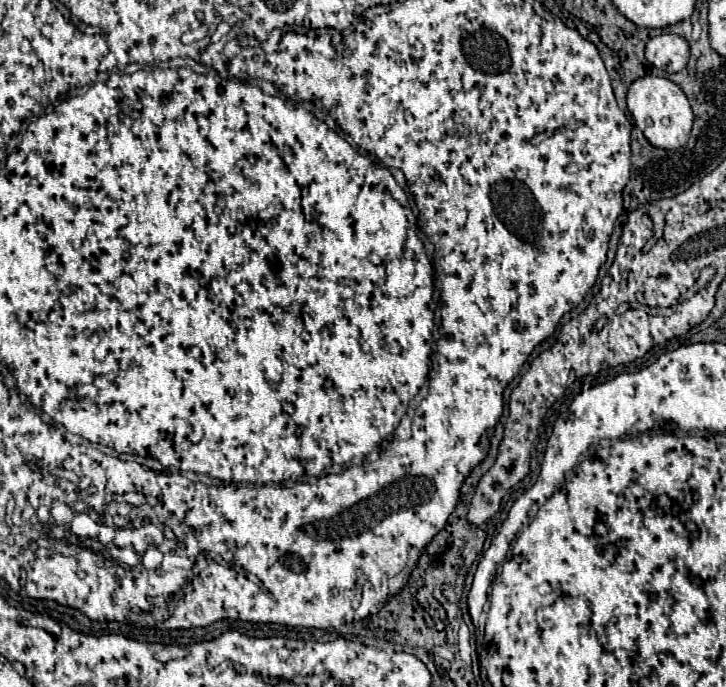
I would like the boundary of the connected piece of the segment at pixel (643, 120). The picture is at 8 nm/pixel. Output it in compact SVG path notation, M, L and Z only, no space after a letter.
M646 74L644 78L634 80L628 90L628 110L630 110L636 126L644 132L646 140L652 146L662 148L662 150L678 150L688 144L694 114L692 114L690 102L684 96L684 92L668 78L658 78L658 76Z

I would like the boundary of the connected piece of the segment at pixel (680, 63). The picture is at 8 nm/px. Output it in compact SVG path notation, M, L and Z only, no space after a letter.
M662 34L646 44L646 60L668 74L686 68L688 56L688 42L678 34Z

